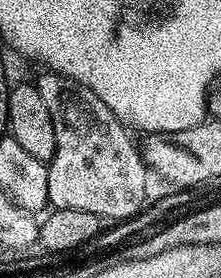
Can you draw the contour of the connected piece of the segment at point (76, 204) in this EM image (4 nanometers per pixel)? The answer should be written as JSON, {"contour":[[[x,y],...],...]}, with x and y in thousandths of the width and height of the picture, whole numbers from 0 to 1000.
{"contour":[[[186,255],[158,302],[231,399],[231,442],[249,442],[249,550],[213,586],[222,737],[240,752],[412,759],[480,799],[525,802],[652,755],[683,622],[638,565],[624,511],[584,496],[566,439],[516,414],[430,327],[276,263]]]}

